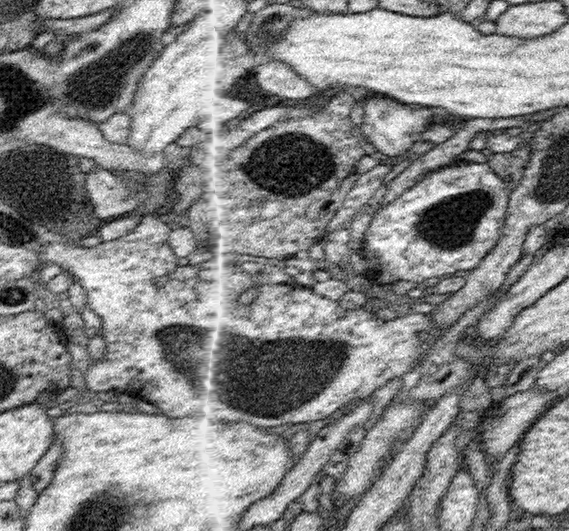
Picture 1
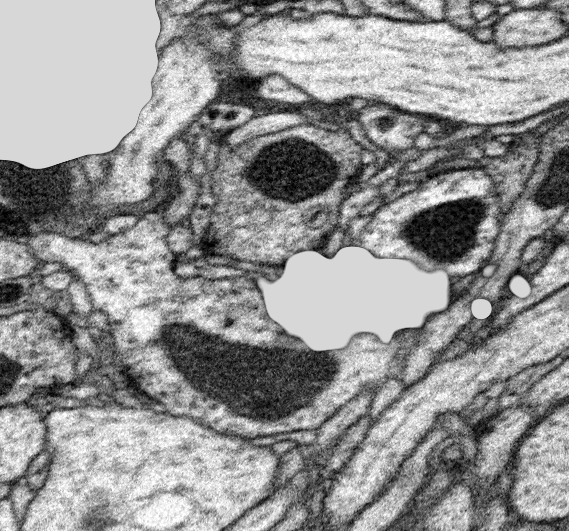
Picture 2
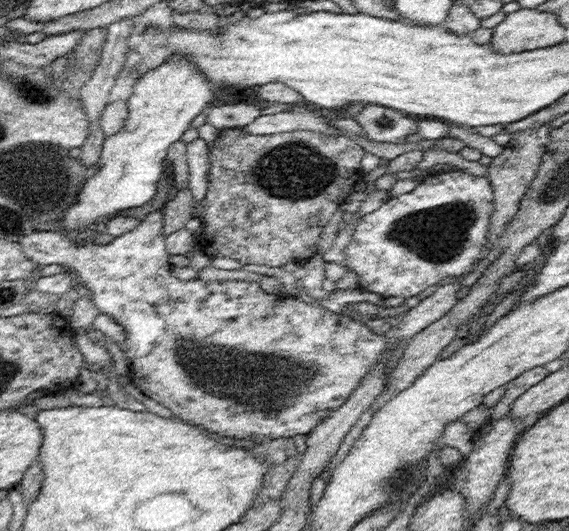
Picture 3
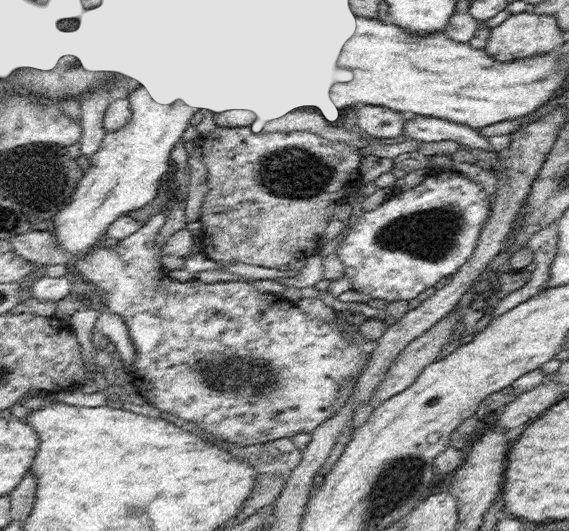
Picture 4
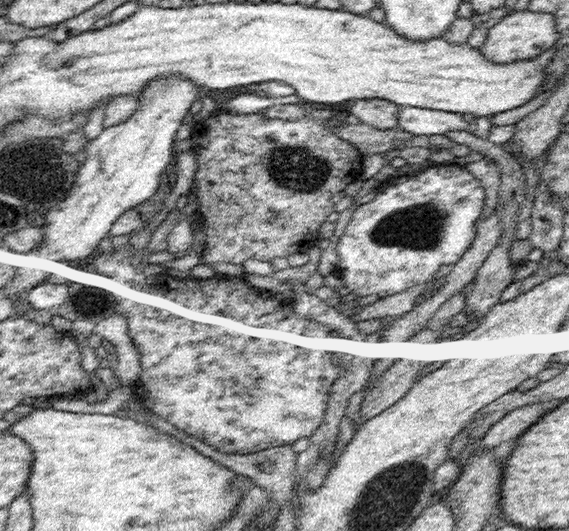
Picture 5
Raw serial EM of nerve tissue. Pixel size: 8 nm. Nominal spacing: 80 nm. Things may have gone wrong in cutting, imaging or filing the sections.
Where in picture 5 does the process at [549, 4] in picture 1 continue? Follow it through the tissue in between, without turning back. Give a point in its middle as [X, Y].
[523, 36]

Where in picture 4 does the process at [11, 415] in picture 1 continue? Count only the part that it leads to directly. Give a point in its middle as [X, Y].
[0, 453]

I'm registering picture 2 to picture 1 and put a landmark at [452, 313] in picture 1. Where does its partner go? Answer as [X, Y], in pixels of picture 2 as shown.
[452, 319]

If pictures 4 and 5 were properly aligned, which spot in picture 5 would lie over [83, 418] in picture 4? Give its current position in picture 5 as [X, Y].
[82, 426]

